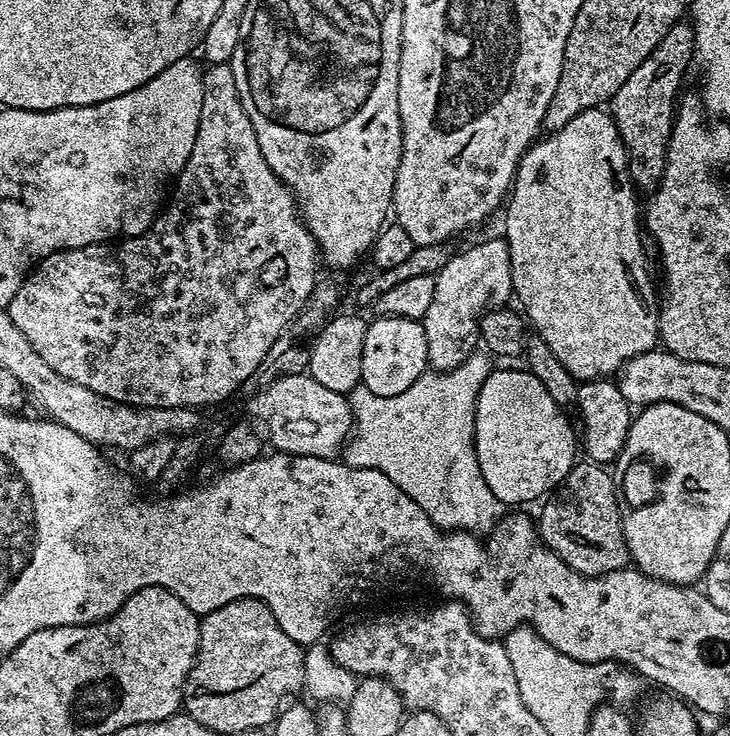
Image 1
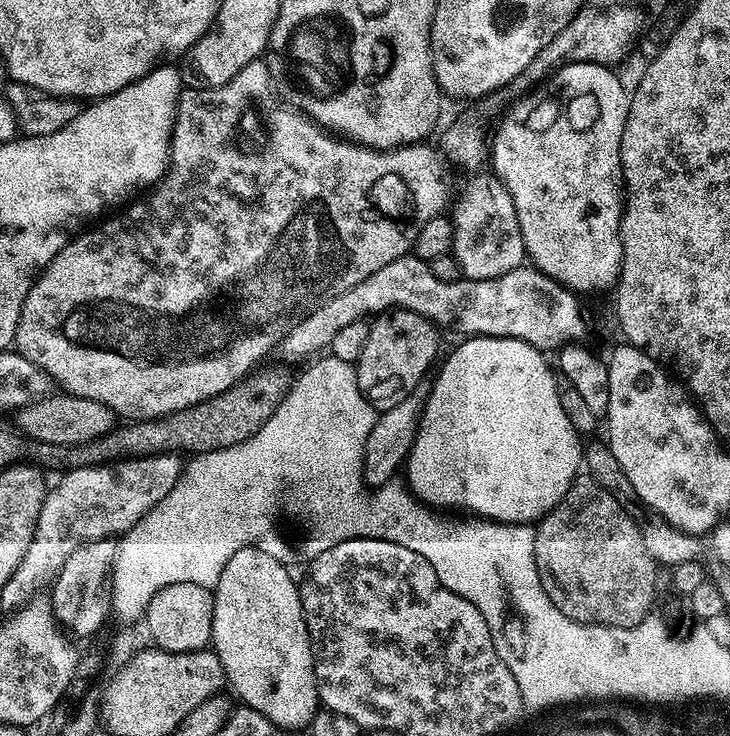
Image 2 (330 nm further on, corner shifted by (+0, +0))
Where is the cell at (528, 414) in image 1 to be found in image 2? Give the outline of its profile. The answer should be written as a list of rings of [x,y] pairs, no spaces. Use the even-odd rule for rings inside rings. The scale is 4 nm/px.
[[[470,336],[461,339],[459,342],[461,344],[445,358],[444,365],[442,365],[442,360],[442,363],[439,365],[439,368],[441,367],[440,373],[437,374],[436,381],[432,384],[432,389],[430,389],[429,392],[426,392],[424,407],[416,425],[416,437],[412,442],[412,451],[409,452],[406,459],[406,472],[408,468],[408,480],[406,479],[407,487],[421,504],[431,506],[436,510],[440,510],[438,508],[469,508],[470,511],[477,512],[477,514],[480,515],[477,517],[498,524],[532,524],[533,522],[539,522],[550,510],[554,510],[554,506],[558,506],[558,502],[566,494],[566,490],[570,490],[570,486],[576,481],[577,475],[582,468],[582,445],[580,446],[582,437],[580,433],[574,430],[574,426],[570,426],[570,418],[566,418],[566,410],[562,410],[562,402],[560,401],[562,388],[561,385],[556,385],[556,380],[558,381],[557,373],[554,371],[553,365],[551,368],[551,366],[544,361],[545,353],[541,351],[541,349],[530,346],[521,340],[515,340],[514,338],[498,338],[497,336]]]

